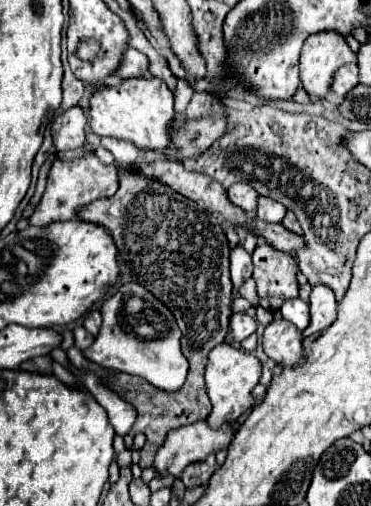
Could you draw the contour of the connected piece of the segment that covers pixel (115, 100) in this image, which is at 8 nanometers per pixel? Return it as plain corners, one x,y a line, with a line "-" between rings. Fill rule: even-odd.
126,49
122,55
122,63
116,69
118,77
124,81
120,85
102,87
92,93
88,123
92,133
104,137
120,137
134,143
138,149
154,149
164,151
168,147
168,123
174,117
174,93
168,91
162,79
148,75
148,59
140,55
136,49
-
130,77
130,79
126,79
-
150,77
150,79
144,79

